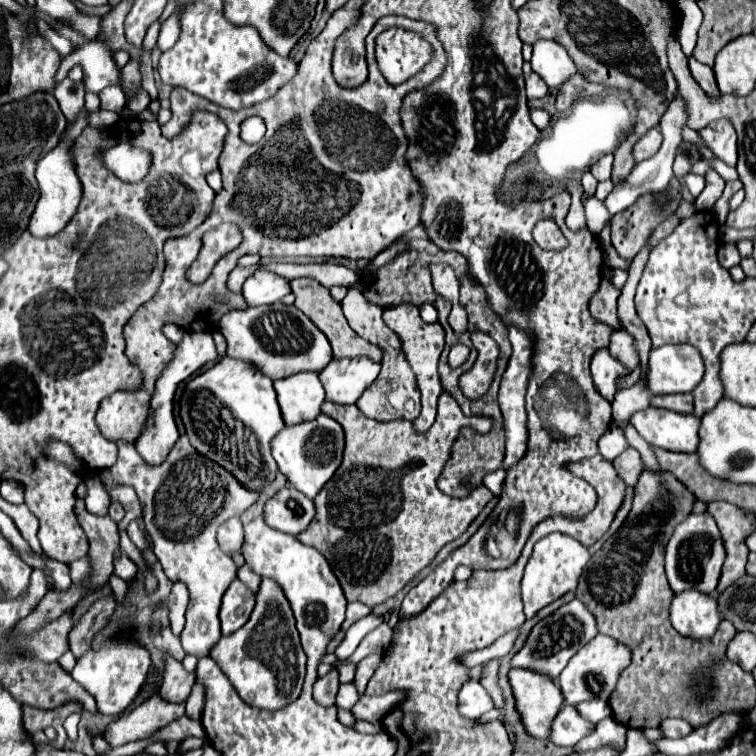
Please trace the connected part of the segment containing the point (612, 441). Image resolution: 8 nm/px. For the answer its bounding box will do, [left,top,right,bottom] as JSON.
[599,426,627,460]

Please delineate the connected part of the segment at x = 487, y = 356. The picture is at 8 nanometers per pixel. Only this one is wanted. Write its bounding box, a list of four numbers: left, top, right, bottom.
[459,332,499,400]

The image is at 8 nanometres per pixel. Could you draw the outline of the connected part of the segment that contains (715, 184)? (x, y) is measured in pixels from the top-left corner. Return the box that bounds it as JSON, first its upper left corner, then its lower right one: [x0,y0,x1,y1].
[695,170,726,211]

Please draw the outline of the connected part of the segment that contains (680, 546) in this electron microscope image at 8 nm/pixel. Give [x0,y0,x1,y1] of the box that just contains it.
[665,512,725,594]

